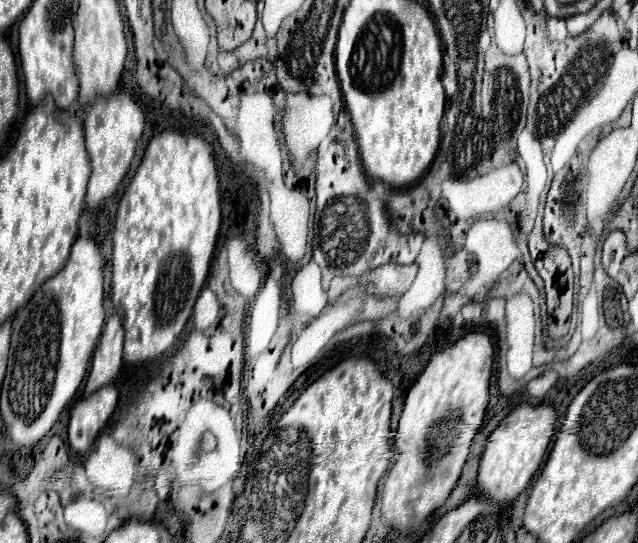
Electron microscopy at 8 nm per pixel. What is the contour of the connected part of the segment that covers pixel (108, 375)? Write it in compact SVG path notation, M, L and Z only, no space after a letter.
M114 313L106 325L104 331L98 339L96 351L92 355L88 379L84 385L84 393L94 393L102 385L112 383L120 371L122 365L122 339L124 339L124 329L122 329L122 319Z

